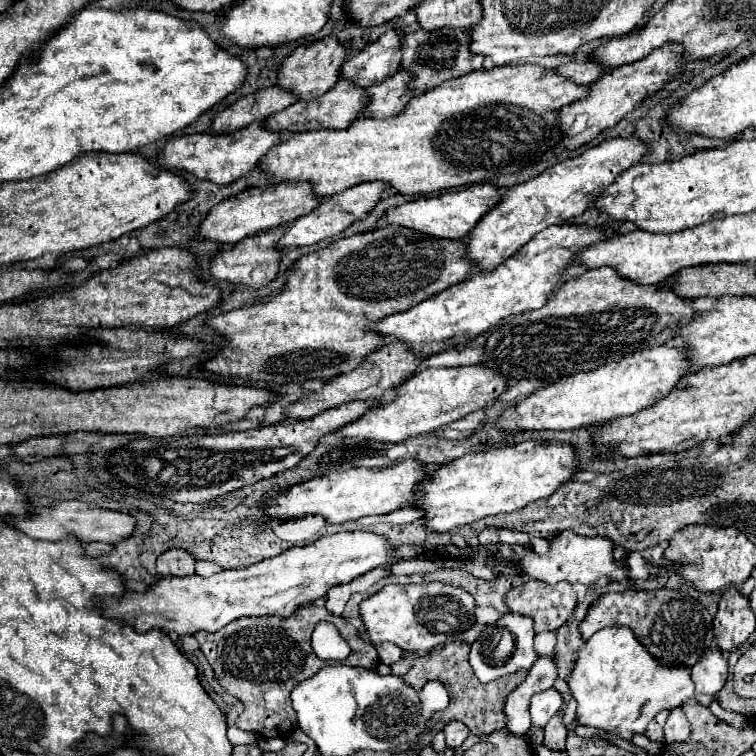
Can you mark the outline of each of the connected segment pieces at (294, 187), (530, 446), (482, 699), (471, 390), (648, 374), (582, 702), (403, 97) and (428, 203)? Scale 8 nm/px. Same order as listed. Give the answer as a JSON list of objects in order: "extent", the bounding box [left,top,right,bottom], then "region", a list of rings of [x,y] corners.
[{"extent":[199,182,321,244],"region":[[[281,182],[265,188],[251,188],[245,192],[239,192],[217,206],[209,212],[209,216],[201,222],[199,234],[207,240],[221,242],[221,244],[237,244],[245,236],[253,236],[263,230],[271,230],[283,224],[289,224],[305,214],[309,214],[317,204],[321,204],[319,196],[313,196],[313,188],[309,184],[301,182]]]},{"extent":[415,442,579,532],"region":[[[521,442],[515,446],[491,448],[487,452],[465,454],[443,468],[435,470],[431,480],[425,480],[415,496],[415,506],[425,512],[427,528],[449,532],[459,526],[473,524],[485,516],[515,512],[523,506],[551,496],[557,488],[567,484],[579,468],[577,452],[567,442]]]},{"extent":[405,640,527,736],"region":[[[461,640],[449,642],[439,652],[429,652],[429,654],[417,658],[415,664],[411,666],[411,670],[405,674],[405,680],[409,684],[413,684],[417,690],[421,690],[421,686],[425,684],[425,680],[439,680],[449,690],[449,698],[451,698],[449,708],[445,708],[443,712],[437,712],[433,716],[433,720],[429,722],[431,728],[443,730],[443,726],[447,722],[459,720],[459,722],[463,722],[471,730],[471,734],[485,736],[485,724],[489,724],[489,714],[493,714],[493,728],[489,728],[489,734],[495,732],[495,730],[505,728],[505,712],[503,712],[505,698],[509,696],[509,692],[513,688],[517,688],[525,680],[527,670],[519,670],[519,672],[515,672],[511,676],[493,680],[489,684],[481,684],[477,680],[477,676],[473,674],[473,668],[469,666],[469,648],[471,646],[465,644],[465,642],[461,642]]]},{"extent":[337,364,509,442],"region":[[[483,364],[475,366],[457,366],[457,368],[425,368],[413,374],[407,382],[395,388],[395,398],[385,406],[377,406],[363,414],[359,420],[347,424],[337,436],[343,438],[361,438],[377,442],[403,442],[417,434],[429,434],[439,430],[475,410],[493,406],[495,400],[509,388],[505,376],[485,368]]]},{"extent":[497,346,691,430],"region":[[[657,346],[649,350],[639,350],[621,358],[619,362],[609,362],[591,372],[573,374],[561,382],[549,384],[513,408],[505,410],[497,422],[501,428],[519,430],[575,430],[589,424],[609,422],[621,416],[637,414],[639,410],[653,406],[657,400],[667,396],[681,378],[691,372],[687,348]]]},{"extent":[567,626,713,740],"region":[[[627,626],[595,632],[595,636],[579,650],[577,664],[567,684],[577,700],[577,720],[581,724],[603,728],[625,740],[631,740],[633,734],[643,734],[647,724],[661,710],[673,710],[689,698],[695,698],[705,706],[713,702],[711,696],[699,698],[693,692],[689,668],[665,668],[665,664],[649,656],[647,648]]]},{"extent":[367,70,415,118],"region":[[[399,70],[381,84],[371,86],[367,90],[371,96],[371,102],[367,104],[371,118],[389,118],[399,114],[405,108],[405,104],[415,96],[415,92],[409,92],[411,80],[413,76],[409,76],[409,72]]]},{"extent":[385,184,501,240],"region":[[[473,184],[461,192],[447,192],[443,196],[423,196],[413,202],[405,202],[397,208],[391,208],[385,214],[385,220],[389,224],[399,224],[429,236],[447,238],[447,240],[459,240],[469,236],[469,232],[475,228],[475,224],[499,204],[501,192],[493,184]]]}]

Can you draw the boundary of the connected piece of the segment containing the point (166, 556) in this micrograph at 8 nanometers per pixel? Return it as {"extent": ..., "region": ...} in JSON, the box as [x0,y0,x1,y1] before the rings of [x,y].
{"extent":[157,550,195,576],"region":[[[167,550],[157,558],[157,572],[161,576],[189,576],[195,574],[195,558],[187,550]]]}

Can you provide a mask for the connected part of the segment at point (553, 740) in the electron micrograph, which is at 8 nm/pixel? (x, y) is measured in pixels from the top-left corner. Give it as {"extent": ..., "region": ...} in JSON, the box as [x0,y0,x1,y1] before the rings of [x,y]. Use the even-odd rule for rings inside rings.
{"extent":[545,706,567,750],"region":[[[565,706],[561,712],[557,712],[545,726],[545,746],[553,750],[563,750],[565,748],[565,736],[567,736],[567,726],[563,722],[565,716]]]}

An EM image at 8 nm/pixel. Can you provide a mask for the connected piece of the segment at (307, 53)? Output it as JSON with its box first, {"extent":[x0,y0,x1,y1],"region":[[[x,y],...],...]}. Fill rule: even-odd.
{"extent":[279,36,347,100],"region":[[[325,36],[311,44],[299,46],[293,54],[283,62],[279,70],[279,86],[287,88],[301,100],[313,100],[323,96],[329,88],[333,88],[341,78],[341,64],[347,60],[347,48],[337,40],[337,36]]]}

